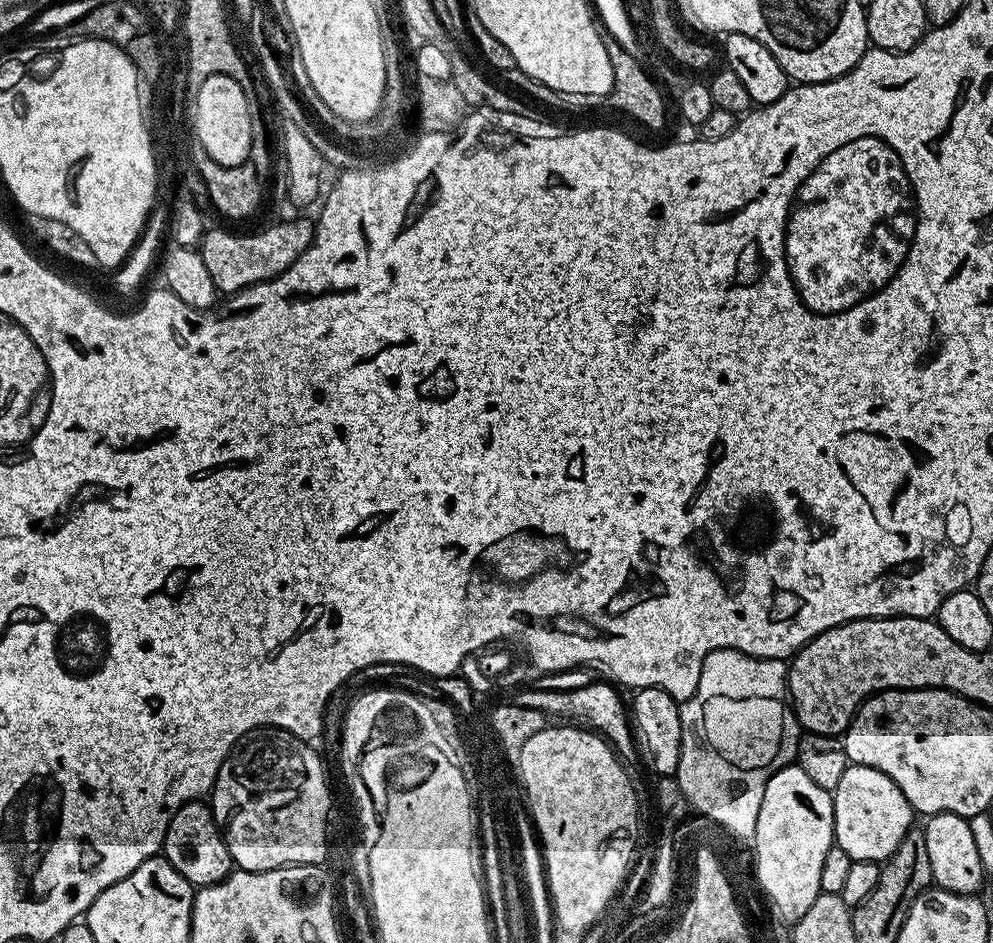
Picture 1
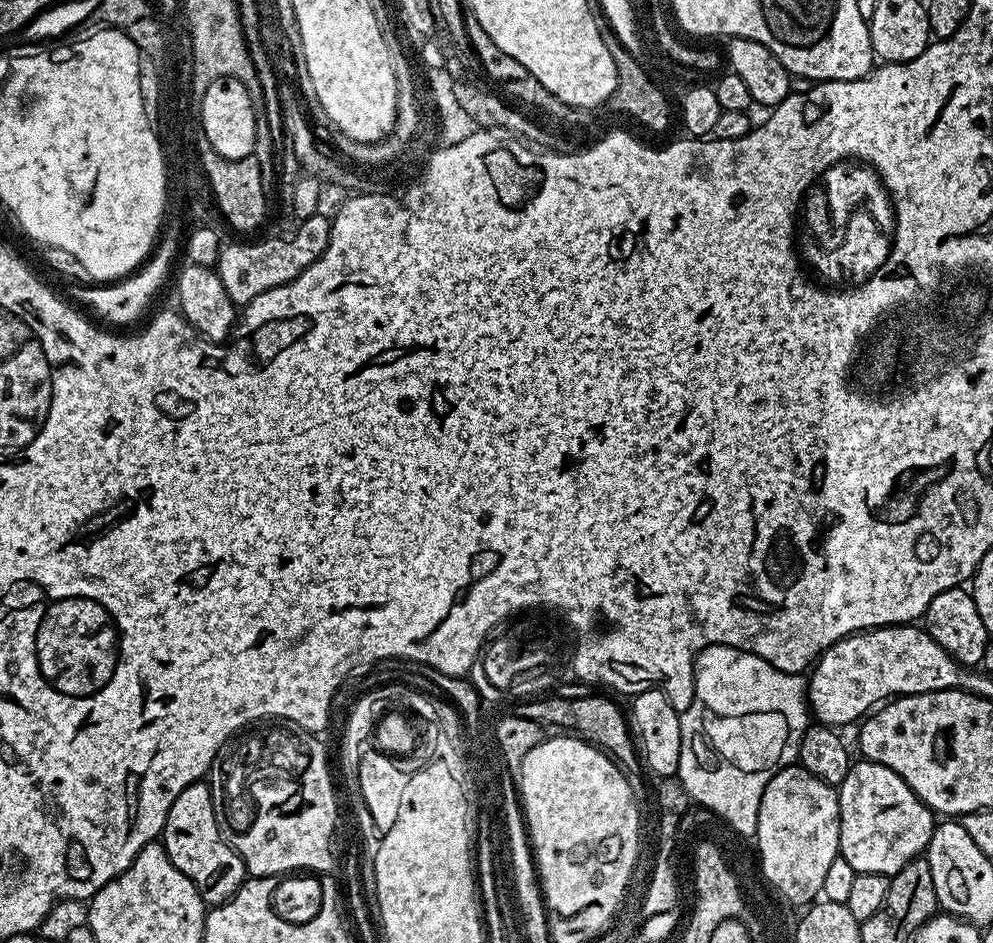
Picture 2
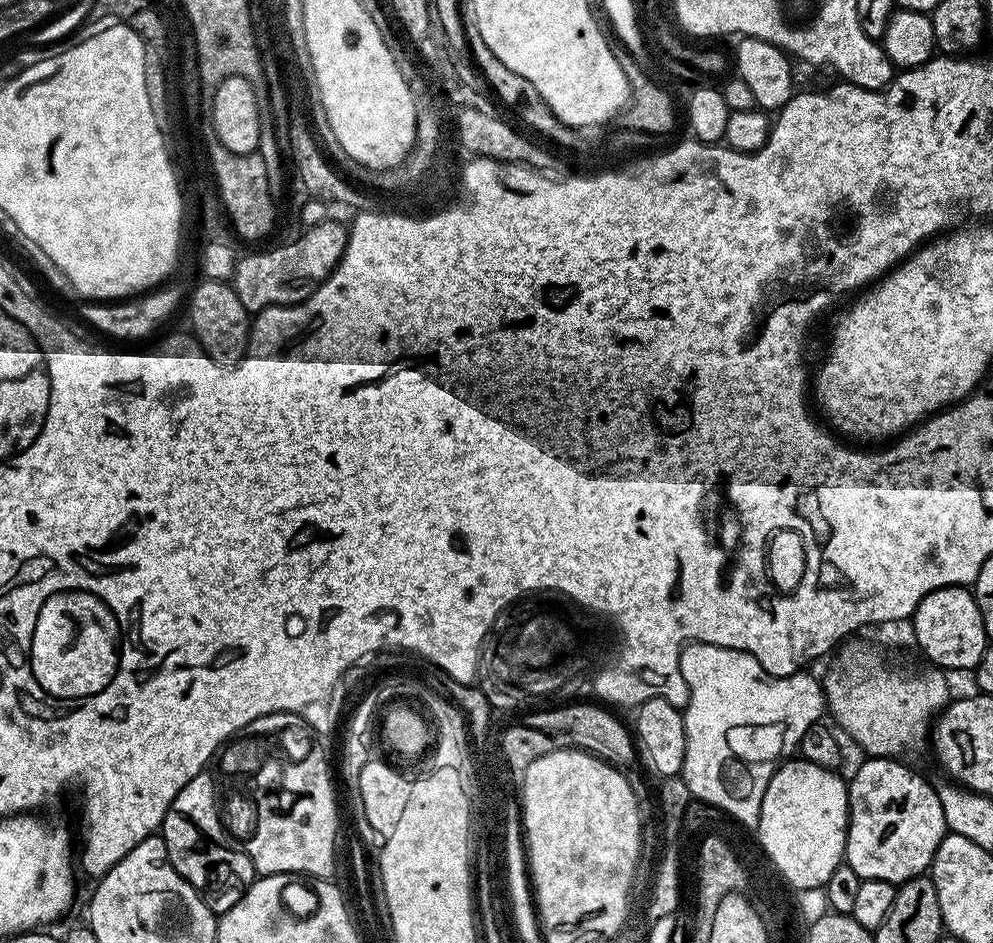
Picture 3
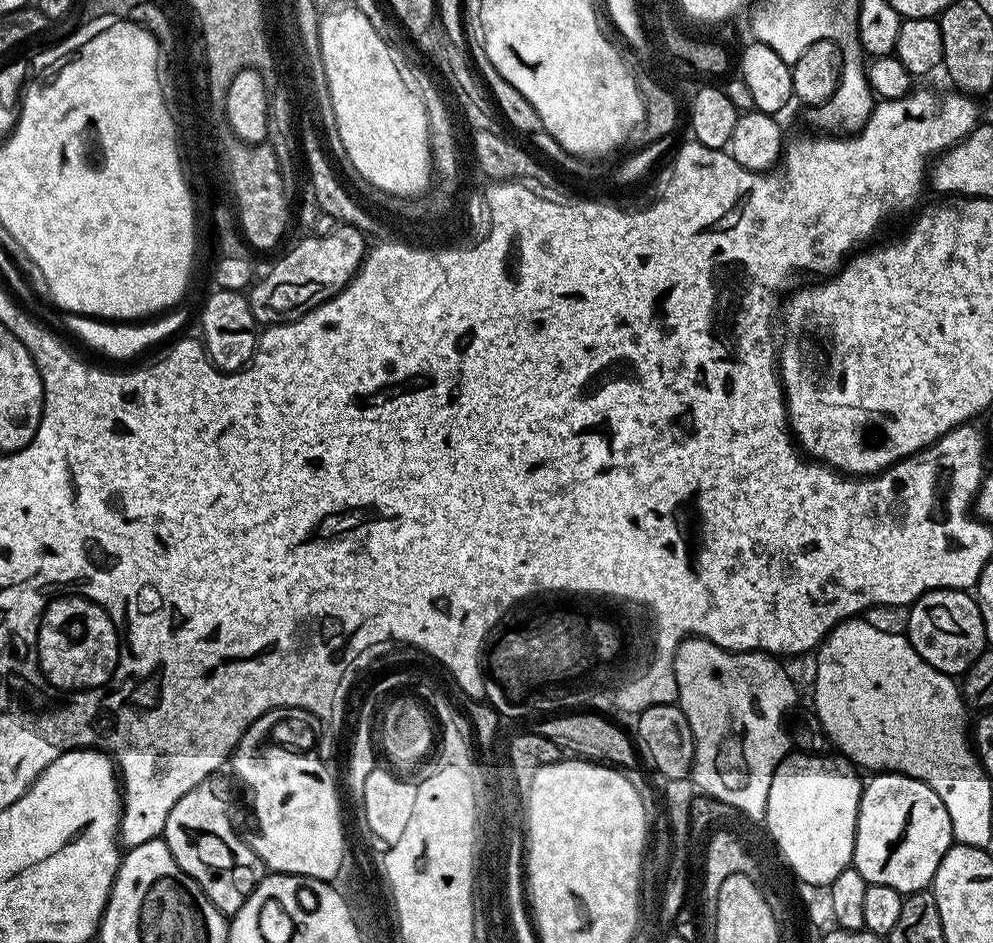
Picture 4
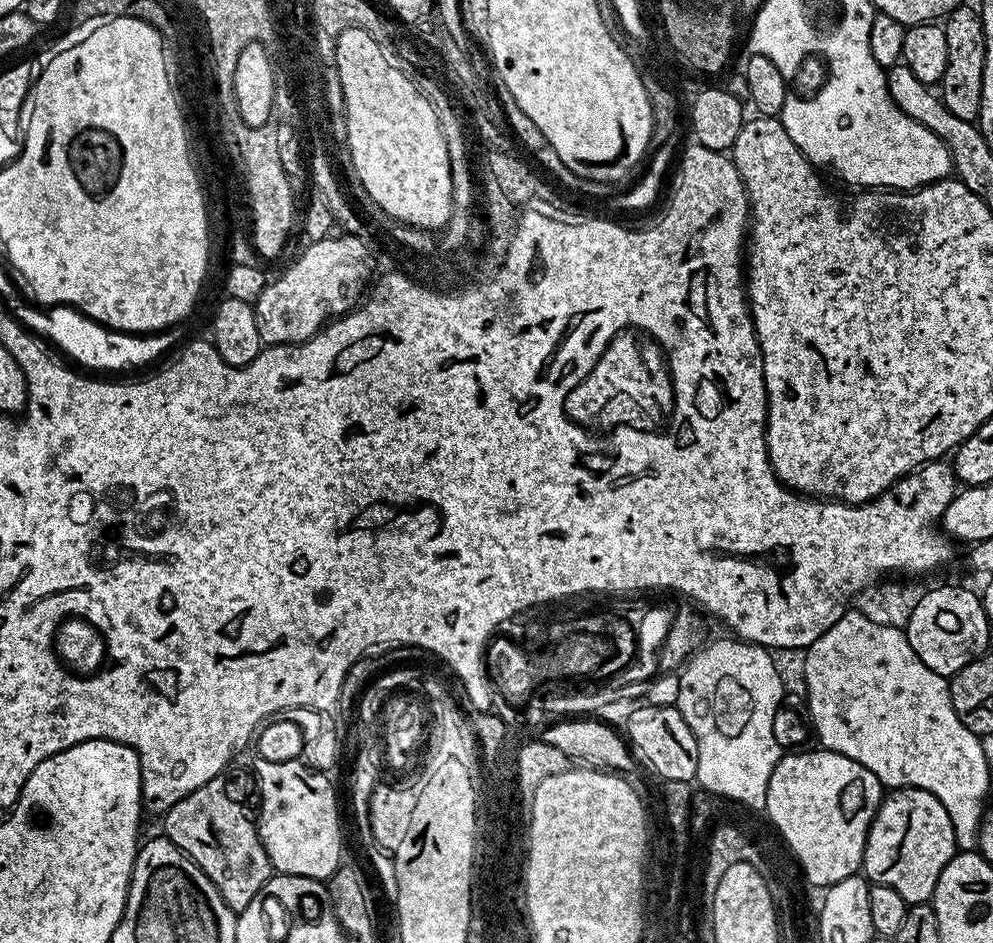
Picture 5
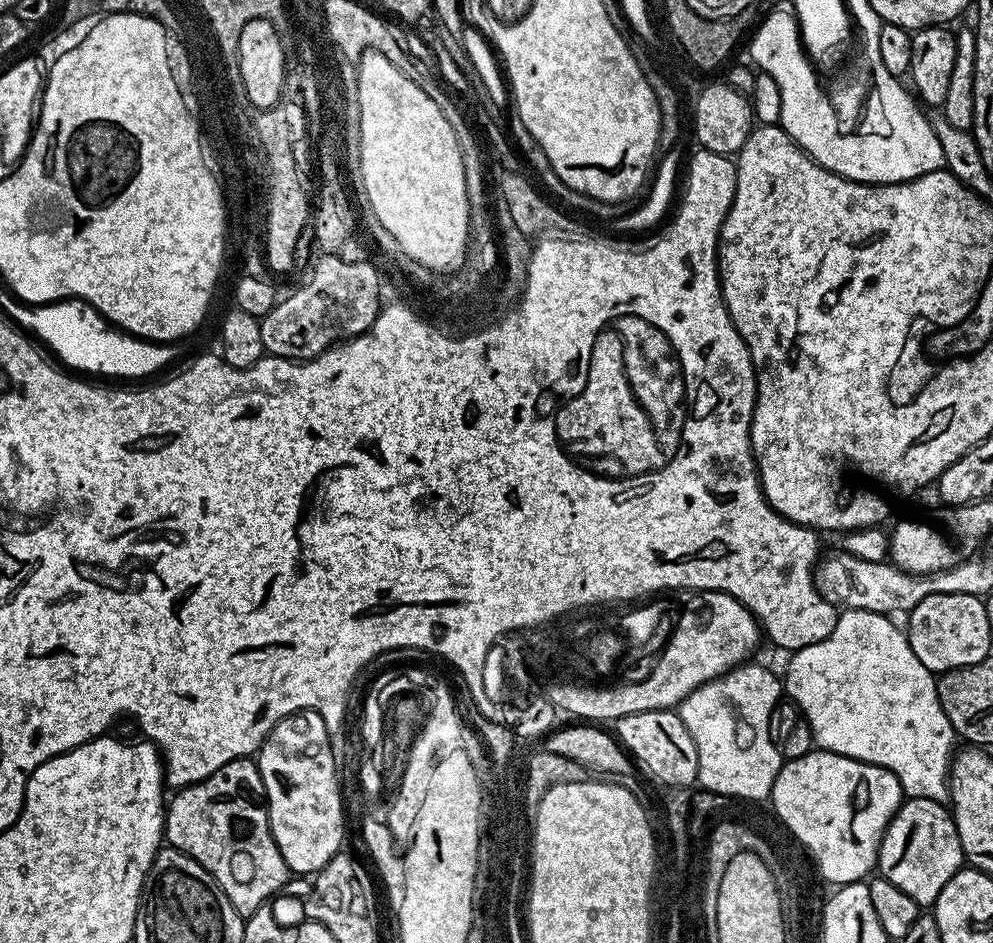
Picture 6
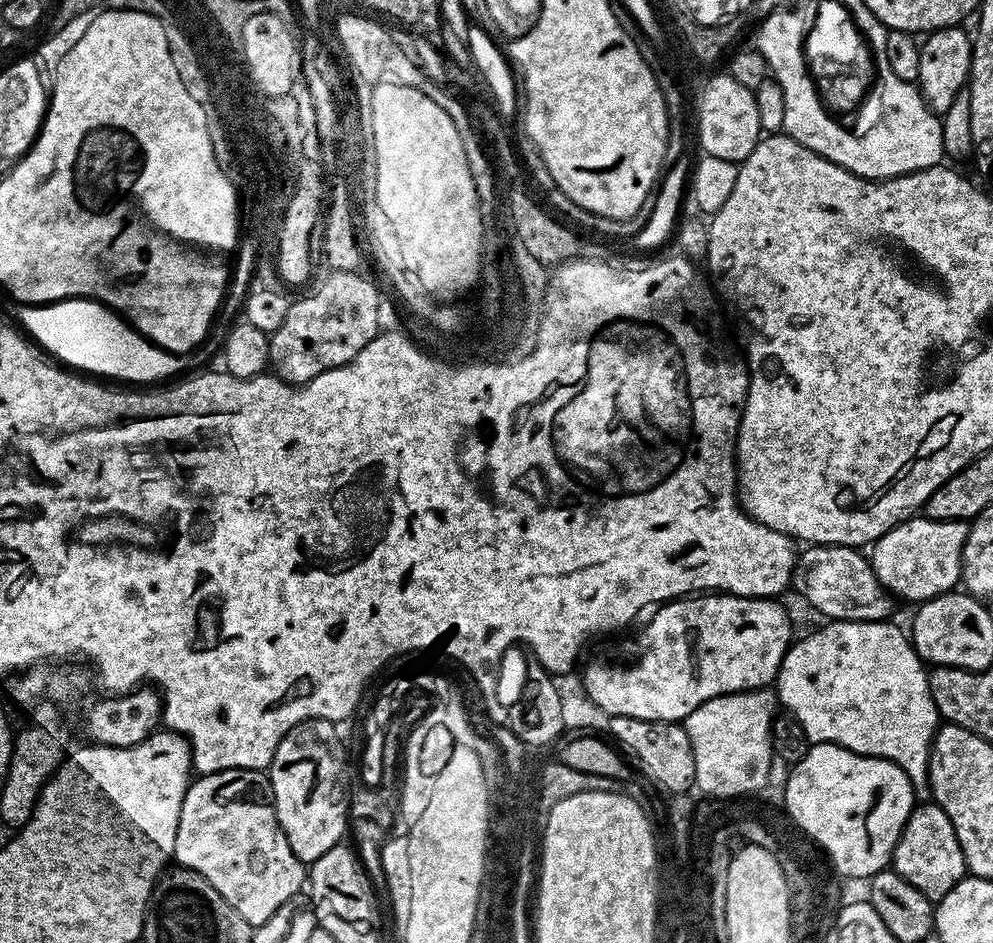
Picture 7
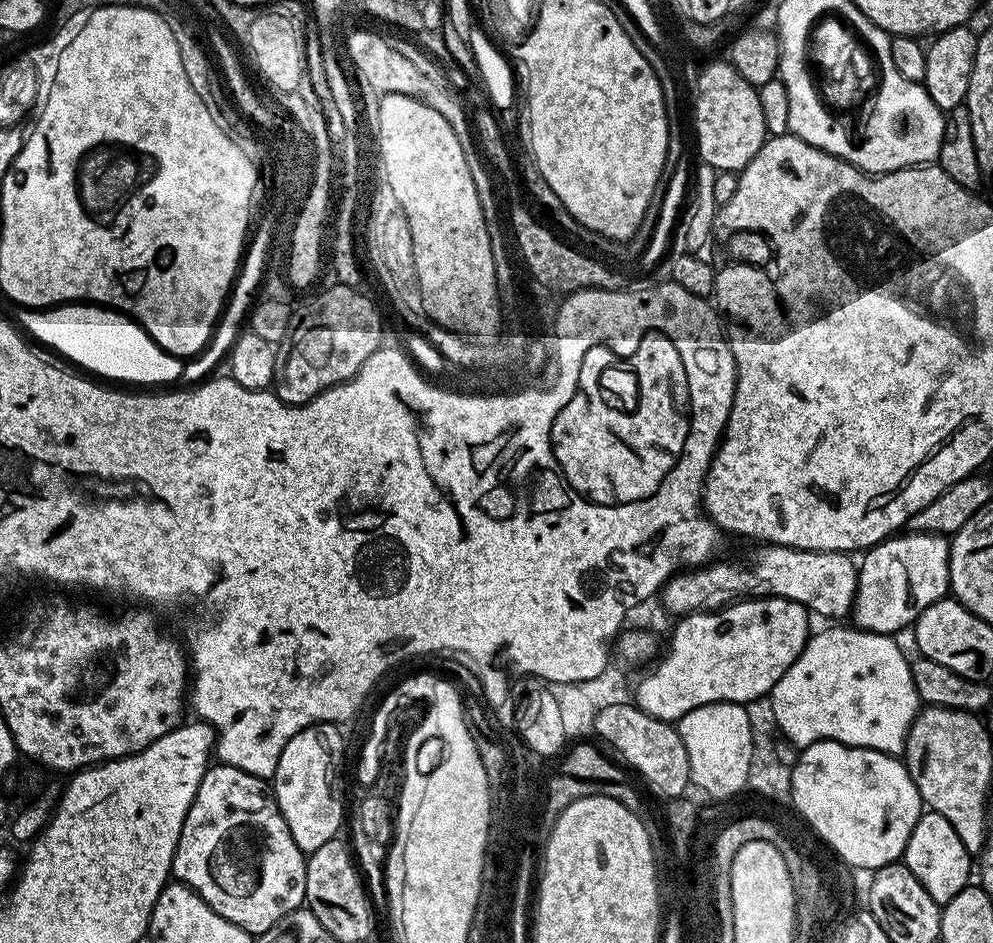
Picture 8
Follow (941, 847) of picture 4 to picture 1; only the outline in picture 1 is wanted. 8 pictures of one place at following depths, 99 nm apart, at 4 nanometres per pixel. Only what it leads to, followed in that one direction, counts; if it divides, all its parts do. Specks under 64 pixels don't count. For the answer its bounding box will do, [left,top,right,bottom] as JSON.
[832,763,914,860]

